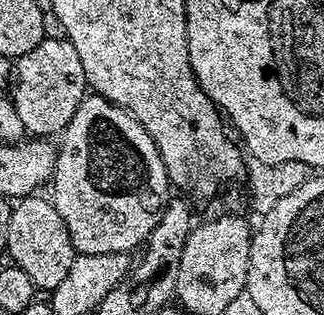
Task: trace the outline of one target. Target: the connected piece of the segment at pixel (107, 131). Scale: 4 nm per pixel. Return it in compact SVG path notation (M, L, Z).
M95 95L84 96L78 111L74 111L74 119L70 119L64 132L59 134L51 189L51 203L58 215L62 215L62 223L66 223L66 231L70 231L77 254L86 255L131 254L132 249L139 250L154 231L170 200L168 172L146 127L142 127L128 110Z

